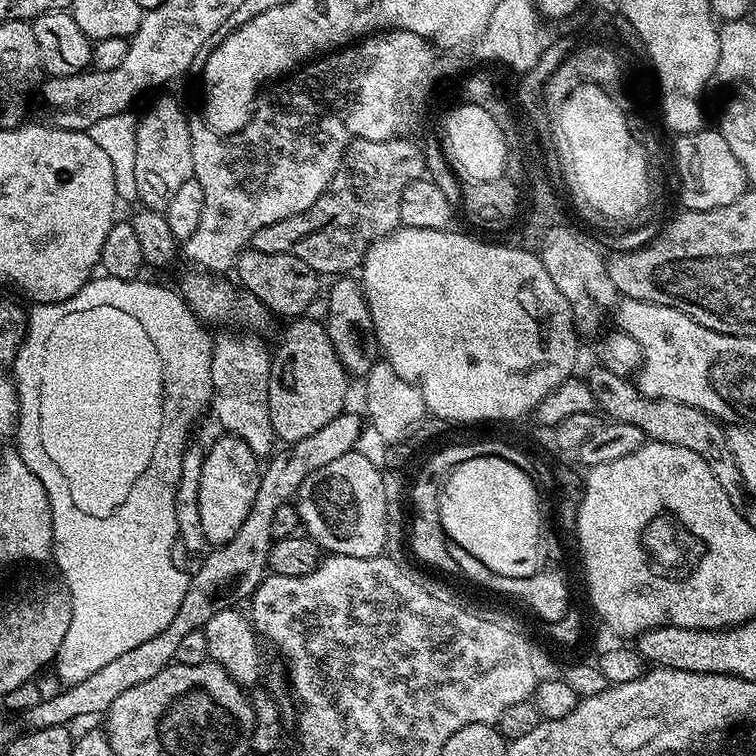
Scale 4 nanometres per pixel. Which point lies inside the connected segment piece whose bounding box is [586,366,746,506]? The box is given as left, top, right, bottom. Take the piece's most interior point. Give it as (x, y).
(677, 424)

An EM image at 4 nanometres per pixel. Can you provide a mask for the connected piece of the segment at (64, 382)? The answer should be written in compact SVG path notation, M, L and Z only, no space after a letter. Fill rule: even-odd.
M100 274L89 280L82 286L83 292L88 292L88 285L92 287L92 300L88 300L88 308L76 308L76 312L64 312L64 316L56 312L56 316L48 320L48 332L44 332L44 340L33 338L25 331L22 346L10 365L15 376L16 397L20 403L14 444L22 462L26 462L26 466L36 475L38 482L46 486L54 526L52 560L60 571L59 579L68 589L72 599L70 630L66 630L66 638L62 638L62 646L54 661L54 669L56 668L57 672L55 675L64 686L82 682L82 678L95 674L101 666L106 666L106 662L118 658L118 654L126 654L126 650L134 650L134 646L146 642L146 638L162 634L162 630L166 630L166 626L174 622L174 614L178 614L178 606L182 606L182 598L186 598L190 579L189 573L187 571L184 573L172 557L172 547L177 547L178 544L174 494L178 486L178 474L182 470L182 454L190 443L188 431L203 412L209 411L212 402L210 362L213 337L208 336L209 329L186 307L184 297L175 287L163 288L160 284L151 284L144 279L123 280Z

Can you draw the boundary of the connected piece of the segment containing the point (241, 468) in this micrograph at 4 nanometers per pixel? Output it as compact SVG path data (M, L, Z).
M220 434L212 445L207 445L202 462L202 486L198 486L198 511L202 514L202 534L209 545L225 544L238 534L246 514L250 514L250 506L254 506L261 471L261 461L242 438Z

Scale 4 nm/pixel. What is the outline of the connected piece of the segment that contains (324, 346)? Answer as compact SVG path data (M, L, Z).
M296 318L284 332L284 341L280 349L271 353L272 369L270 370L270 382L268 383L268 397L270 398L270 422L276 431L277 441L291 442L310 438L326 422L334 422L341 412L345 411L348 400L348 383L350 377L348 371L338 362L338 354L334 354L334 346L330 346L330 338L326 334L323 323L319 319Z

